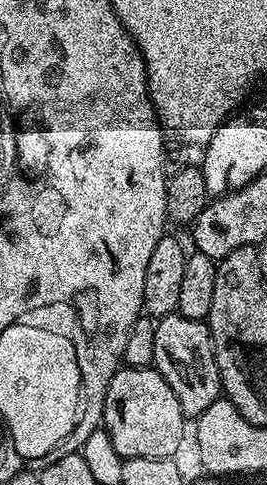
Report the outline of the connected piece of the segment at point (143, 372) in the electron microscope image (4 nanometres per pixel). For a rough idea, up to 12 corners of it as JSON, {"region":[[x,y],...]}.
{"region":[[147,366],[114,372],[103,428],[121,458],[173,458],[187,419]]}

